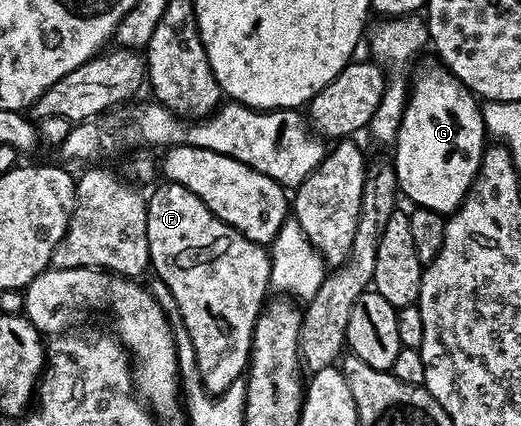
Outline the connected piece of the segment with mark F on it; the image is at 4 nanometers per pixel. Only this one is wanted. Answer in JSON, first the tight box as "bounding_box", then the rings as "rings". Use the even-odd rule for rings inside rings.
{"bounding_box":[146,182,270,394],"rings":[[[162,182],[154,193],[149,193],[146,221],[150,268],[155,277],[168,284],[168,289],[176,298],[180,315],[192,338],[201,384],[211,394],[222,393],[232,382],[243,377],[250,363],[254,327],[270,288],[270,253],[263,245],[252,242],[212,214],[212,210],[208,210],[208,206],[204,206],[192,190],[173,182]]]}

